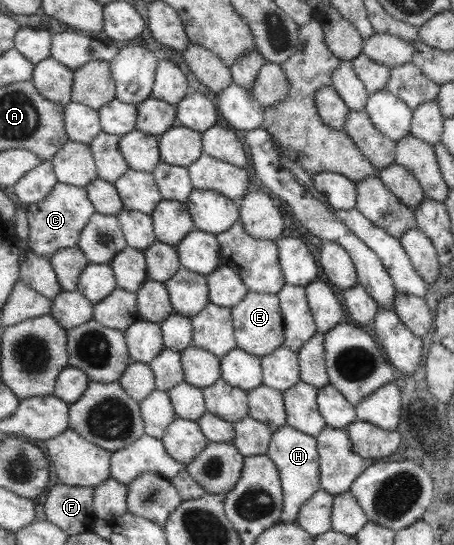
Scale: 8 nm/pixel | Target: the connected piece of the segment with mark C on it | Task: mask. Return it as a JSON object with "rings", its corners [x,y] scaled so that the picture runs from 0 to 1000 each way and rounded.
{"rings":[[[137,334],[119,343],[97,369],[62,376],[57,383],[64,413],[62,461],[75,461],[106,475],[112,475],[134,455],[172,453],[181,424],[214,389],[189,343]]]}

